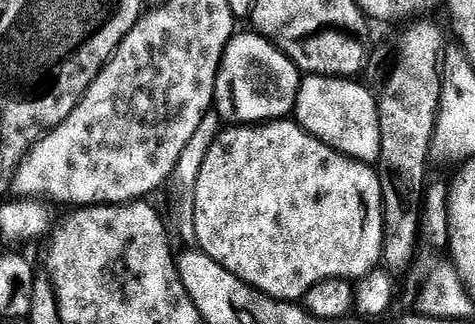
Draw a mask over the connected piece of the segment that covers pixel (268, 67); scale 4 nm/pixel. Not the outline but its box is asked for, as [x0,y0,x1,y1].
[215,30,302,126]

